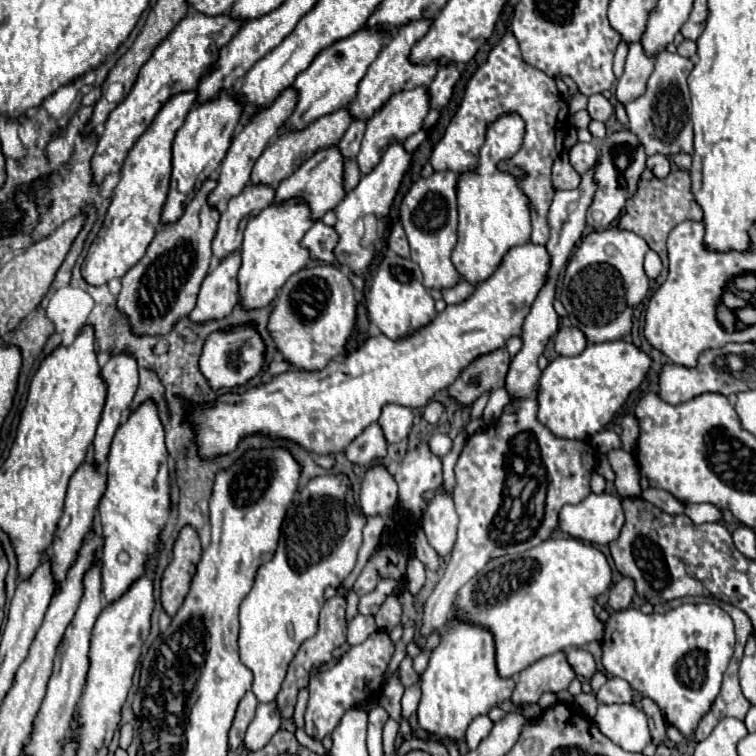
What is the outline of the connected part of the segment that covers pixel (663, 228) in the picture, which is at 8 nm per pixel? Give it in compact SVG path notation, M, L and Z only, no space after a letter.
M675 170L675 172L669 172L669 176L665 176L665 178L641 180L637 194L627 200L625 214L617 220L617 228L635 232L649 244L651 250L655 250L659 254L659 258L663 260L663 272L655 278L655 282L661 286L667 278L667 248L665 248L667 234L673 230L673 226L677 226L683 220L701 220L701 218L703 218L703 212L691 194L689 172Z

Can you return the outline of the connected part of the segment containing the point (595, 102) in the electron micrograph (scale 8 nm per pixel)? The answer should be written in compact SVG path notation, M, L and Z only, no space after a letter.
M593 94L589 98L589 106L587 106L589 114L593 120L601 120L601 122L607 122L613 114L613 104L611 100L607 100L603 94Z

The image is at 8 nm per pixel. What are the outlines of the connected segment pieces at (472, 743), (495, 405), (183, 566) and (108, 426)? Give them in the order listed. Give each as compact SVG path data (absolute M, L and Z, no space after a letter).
M477 716L467 728L467 734L465 734L467 746L475 748L479 744L479 740L483 738L483 732L489 732L491 728L493 728L493 722L487 716Z
M505 386L493 390L493 392L491 392L491 398L489 398L489 402L487 402L485 410L483 410L483 420L485 420L487 424L489 424L489 422L495 422L495 420L501 416L501 412L503 412L503 408L505 408L507 402L509 402L509 392L507 392Z
M185 526L173 546L173 560L169 562L161 578L161 602L169 616L173 616L183 604L195 568L201 560L201 552L203 548L197 530L193 526Z
M119 352L111 356L109 362L103 366L101 376L107 384L107 400L105 400L101 422L97 428L97 436L93 440L97 464L103 464L103 460L107 458L115 430L121 422L121 414L133 402L133 396L139 384L135 356L131 352Z

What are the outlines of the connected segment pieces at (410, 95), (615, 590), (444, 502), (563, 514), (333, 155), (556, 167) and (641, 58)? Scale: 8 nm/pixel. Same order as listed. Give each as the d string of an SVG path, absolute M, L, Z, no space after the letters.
M417 86L413 90L401 90L397 94L393 94L369 120L367 120L367 130L365 130L365 138L361 142L361 150L357 154L357 164L361 168L361 172L371 172L373 166L377 164L377 160L381 160L381 152L385 152L385 148L393 142L403 142L407 140L411 134L415 134L421 126L423 120L427 116L431 108L431 100L429 100L429 90L427 86Z
M623 578L621 582L613 584L611 586L611 592L609 592L609 608L611 610L625 610L629 604L631 604L631 598L635 594L635 584L633 580L629 578Z
M437 492L421 518L421 528L427 536L427 542L435 548L439 556L451 554L457 540L457 514L453 498L449 494Z
M589 494L579 504L565 504L559 512L559 528L577 540L609 544L625 524L621 498L613 494Z
M337 146L319 148L311 158L307 158L291 176L287 176L275 192L275 202L299 196L311 206L313 220L321 220L327 210L333 210L345 198L345 156Z
M561 154L553 164L553 186L557 190L573 190L581 182L581 176L569 164L569 156Z
M633 42L629 46L625 72L617 82L617 100L625 104L641 96L645 92L645 84L653 72L653 66L655 66L655 56L649 56L643 50L641 42Z

